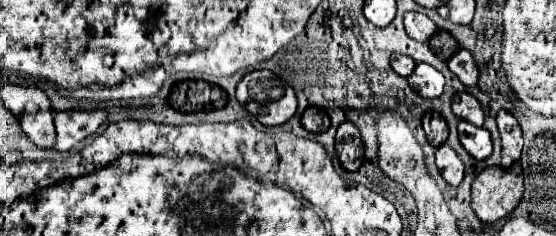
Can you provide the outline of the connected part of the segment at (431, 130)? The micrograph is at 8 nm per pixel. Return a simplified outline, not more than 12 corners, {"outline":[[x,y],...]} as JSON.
{"outline":[[427,111],[422,127],[434,147],[448,137],[446,121],[438,112]]}

